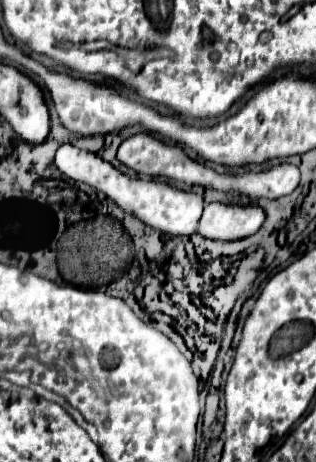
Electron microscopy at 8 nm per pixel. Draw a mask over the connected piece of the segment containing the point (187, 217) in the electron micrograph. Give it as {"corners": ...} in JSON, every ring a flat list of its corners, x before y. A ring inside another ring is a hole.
{"corners":[[64,144,56,152,56,166,58,170,78,182,86,182,88,186,104,192,108,198,112,198,122,210,138,216,144,224,176,236,190,236,198,228,198,220,204,210,204,200,200,194,194,192,182,192,174,186,160,182,160,180,134,180,132,176,120,172,110,162,102,160,96,152,80,150,72,144]]}

